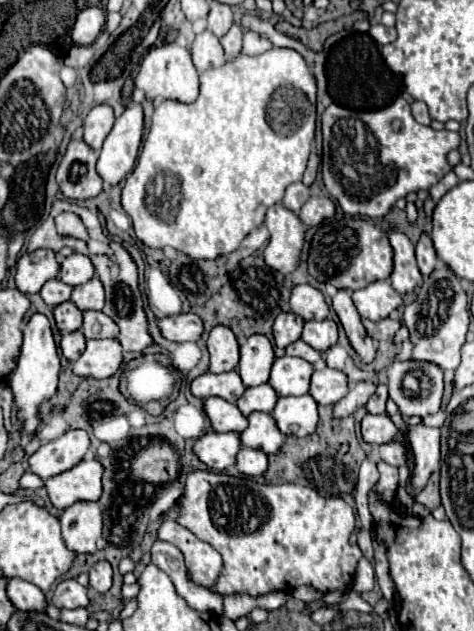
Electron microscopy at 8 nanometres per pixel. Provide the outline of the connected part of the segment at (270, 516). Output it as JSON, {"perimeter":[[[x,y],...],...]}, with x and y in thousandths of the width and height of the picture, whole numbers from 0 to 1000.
{"perimeter":[[[405,746],[392,759],[388,784],[380,791],[380,826],[418,854],[443,861],[473,883],[473,905],[451,927],[451,940],[489,943],[557,943],[570,937],[603,937],[603,930],[658,927],[662,933],[692,940],[705,933],[738,933],[747,924],[747,905],[764,883],[755,867],[734,861],[747,842],[747,807],[717,788],[679,788],[654,772],[595,765],[549,769],[523,756],[489,756],[477,750]]]}

